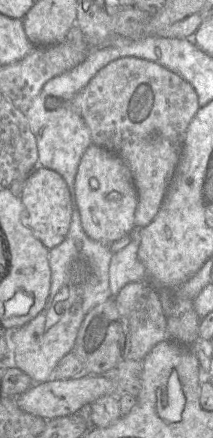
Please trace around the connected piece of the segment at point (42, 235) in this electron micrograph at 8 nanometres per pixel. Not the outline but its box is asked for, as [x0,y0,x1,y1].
[19,166,72,250]

